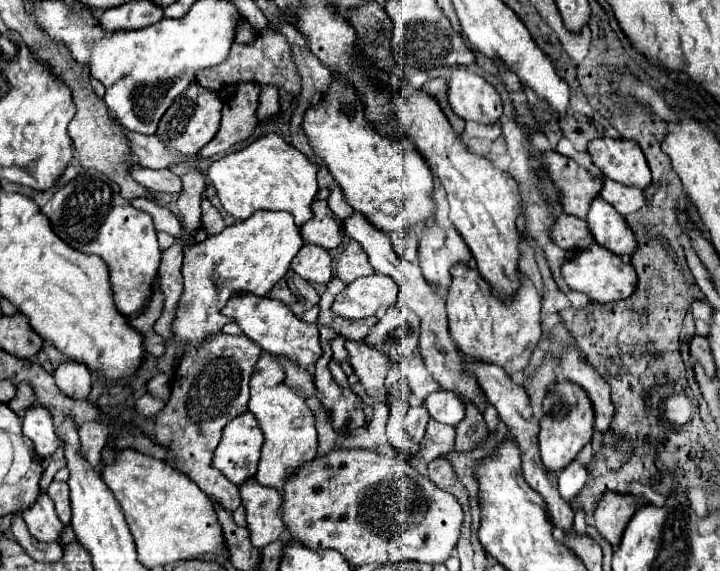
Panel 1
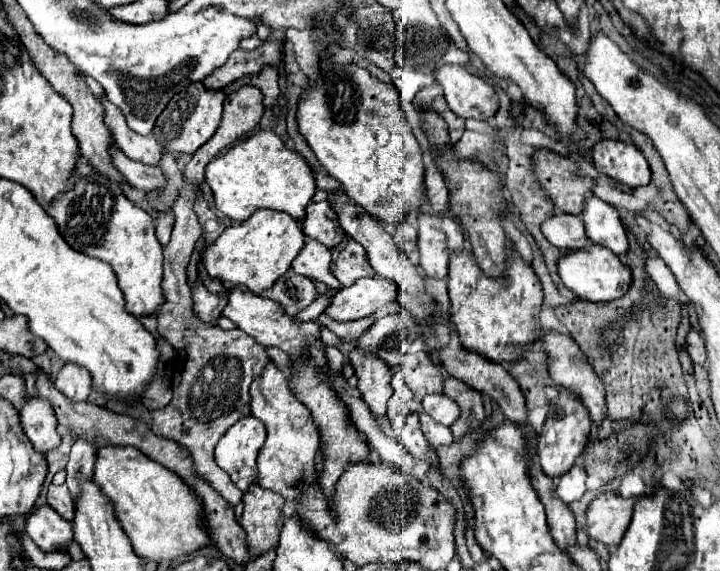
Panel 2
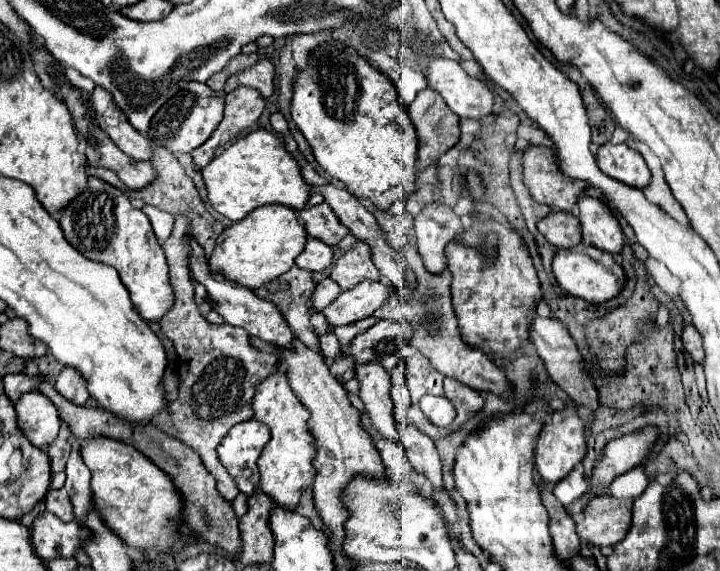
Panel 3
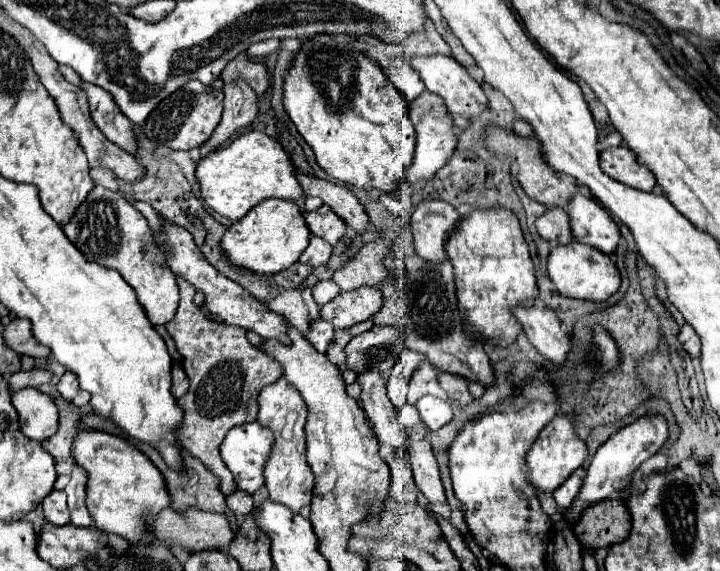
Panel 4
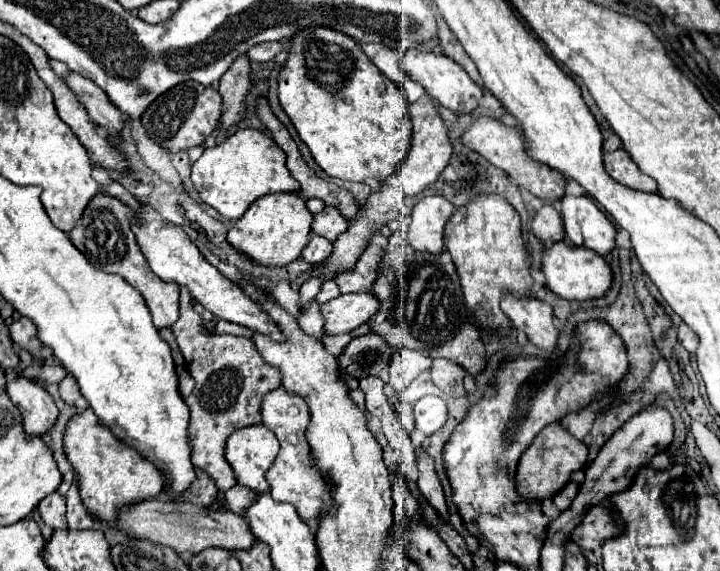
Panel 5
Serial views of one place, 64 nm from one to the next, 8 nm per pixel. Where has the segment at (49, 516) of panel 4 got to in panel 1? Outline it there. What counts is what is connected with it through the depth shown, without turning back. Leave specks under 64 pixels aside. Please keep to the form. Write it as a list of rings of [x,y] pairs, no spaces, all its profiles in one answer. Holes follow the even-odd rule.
[[[52,482],[48,488],[48,496],[52,498],[54,506],[56,506],[56,514],[64,524],[70,524],[70,490],[66,482]]]

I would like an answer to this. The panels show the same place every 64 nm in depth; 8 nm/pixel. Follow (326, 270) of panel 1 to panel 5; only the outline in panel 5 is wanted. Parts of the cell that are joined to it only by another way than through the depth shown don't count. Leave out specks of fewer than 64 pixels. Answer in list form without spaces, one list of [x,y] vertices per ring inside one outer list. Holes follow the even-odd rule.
[[[312,234],[310,242],[306,244],[306,248],[302,250],[302,258],[310,264],[320,264],[324,262],[332,252],[332,242],[326,240],[324,236],[318,236],[318,234]]]

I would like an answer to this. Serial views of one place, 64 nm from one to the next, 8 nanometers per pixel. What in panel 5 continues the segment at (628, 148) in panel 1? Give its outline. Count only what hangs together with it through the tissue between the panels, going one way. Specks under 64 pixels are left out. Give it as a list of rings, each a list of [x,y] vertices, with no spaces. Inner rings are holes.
[[[622,148],[616,152],[604,154],[604,166],[606,166],[606,172],[616,182],[620,182],[628,188],[634,188],[640,192],[656,192],[658,190],[658,184],[650,176],[646,176]]]

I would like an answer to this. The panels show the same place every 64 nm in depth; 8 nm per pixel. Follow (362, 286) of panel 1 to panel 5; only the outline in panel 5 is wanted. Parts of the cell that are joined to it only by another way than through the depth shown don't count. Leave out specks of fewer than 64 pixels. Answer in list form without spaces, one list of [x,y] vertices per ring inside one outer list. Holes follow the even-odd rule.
[[[370,292],[340,294],[338,298],[322,304],[320,312],[324,316],[326,334],[348,334],[370,320],[372,312],[376,312],[376,298]]]

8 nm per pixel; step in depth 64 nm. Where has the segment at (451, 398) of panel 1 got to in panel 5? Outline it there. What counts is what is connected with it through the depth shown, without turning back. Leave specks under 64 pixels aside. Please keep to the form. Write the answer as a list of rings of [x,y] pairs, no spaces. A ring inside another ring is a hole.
[[[424,396],[414,404],[416,430],[422,432],[424,436],[430,436],[436,430],[440,430],[446,418],[448,418],[446,402],[438,396]]]

